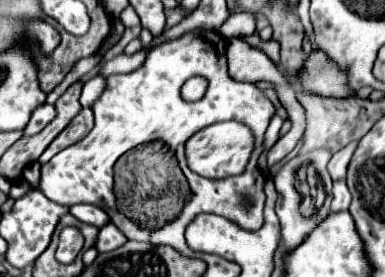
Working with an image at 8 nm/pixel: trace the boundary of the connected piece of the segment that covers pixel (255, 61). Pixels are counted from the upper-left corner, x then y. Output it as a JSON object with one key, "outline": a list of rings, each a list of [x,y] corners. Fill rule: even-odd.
{"outline":[[[229,38],[229,42],[227,42],[227,58],[229,58],[229,76],[231,76],[233,80],[237,80],[237,82],[261,82],[261,80],[271,82],[271,84],[275,86],[275,94],[277,94],[281,106],[287,110],[287,116],[289,116],[289,120],[291,120],[291,130],[289,130],[285,136],[281,136],[281,138],[273,144],[273,148],[267,152],[267,168],[269,168],[269,166],[281,162],[281,160],[295,148],[295,144],[301,140],[301,136],[303,136],[303,132],[305,132],[305,110],[303,110],[303,106],[299,104],[299,100],[297,100],[297,96],[295,96],[295,90],[293,90],[293,86],[289,84],[289,80],[285,78],[285,74],[267,58],[267,54],[265,54],[263,50],[249,46],[249,44],[243,42],[241,38]]]}

